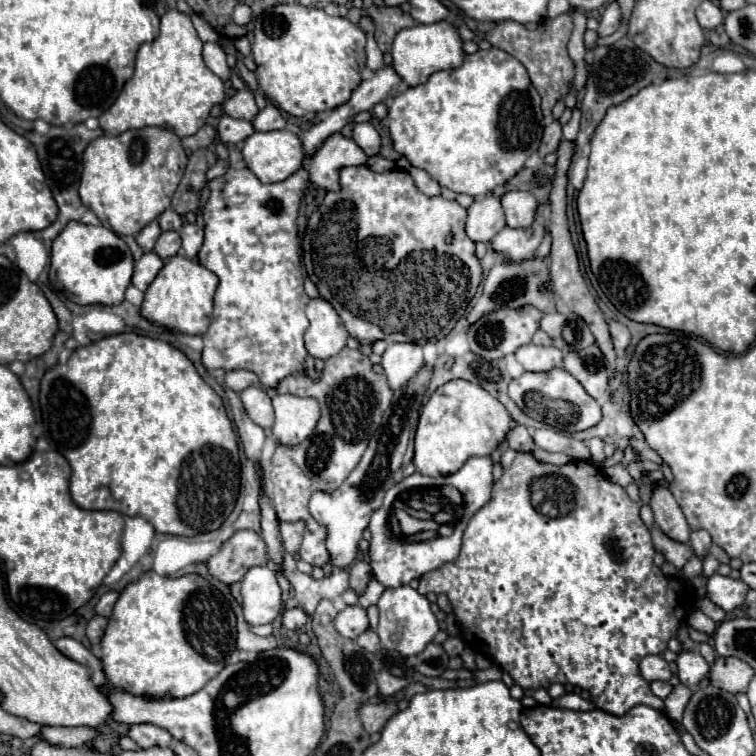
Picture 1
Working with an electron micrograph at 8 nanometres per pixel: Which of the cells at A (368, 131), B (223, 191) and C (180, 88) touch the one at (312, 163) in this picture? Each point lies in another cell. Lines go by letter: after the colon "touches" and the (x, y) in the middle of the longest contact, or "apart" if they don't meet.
A: touches (359, 146)
B: touches (308, 174)
C: apart

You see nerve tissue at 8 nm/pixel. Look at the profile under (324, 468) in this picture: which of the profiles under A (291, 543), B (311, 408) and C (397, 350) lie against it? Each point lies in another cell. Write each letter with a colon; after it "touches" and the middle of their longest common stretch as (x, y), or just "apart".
A: touches (302, 533)
B: touches (315, 424)
C: touches (386, 380)

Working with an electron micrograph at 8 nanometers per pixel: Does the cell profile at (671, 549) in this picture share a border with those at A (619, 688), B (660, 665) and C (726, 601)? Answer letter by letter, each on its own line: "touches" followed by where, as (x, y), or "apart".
A: touches (653, 545)
B: apart
C: apart

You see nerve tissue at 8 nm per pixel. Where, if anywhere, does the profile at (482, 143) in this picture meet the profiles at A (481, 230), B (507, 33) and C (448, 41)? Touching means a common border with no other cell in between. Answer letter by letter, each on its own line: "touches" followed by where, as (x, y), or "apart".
A: touches (484, 195)
B: touches (528, 76)
C: touches (438, 71)

